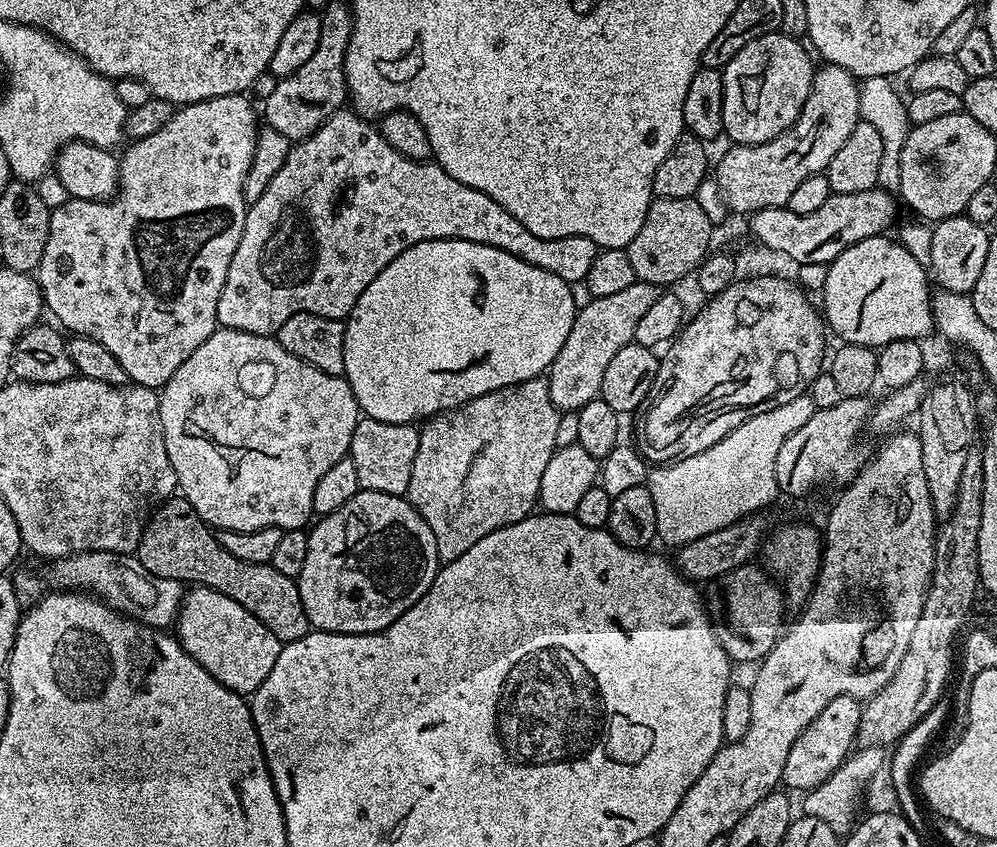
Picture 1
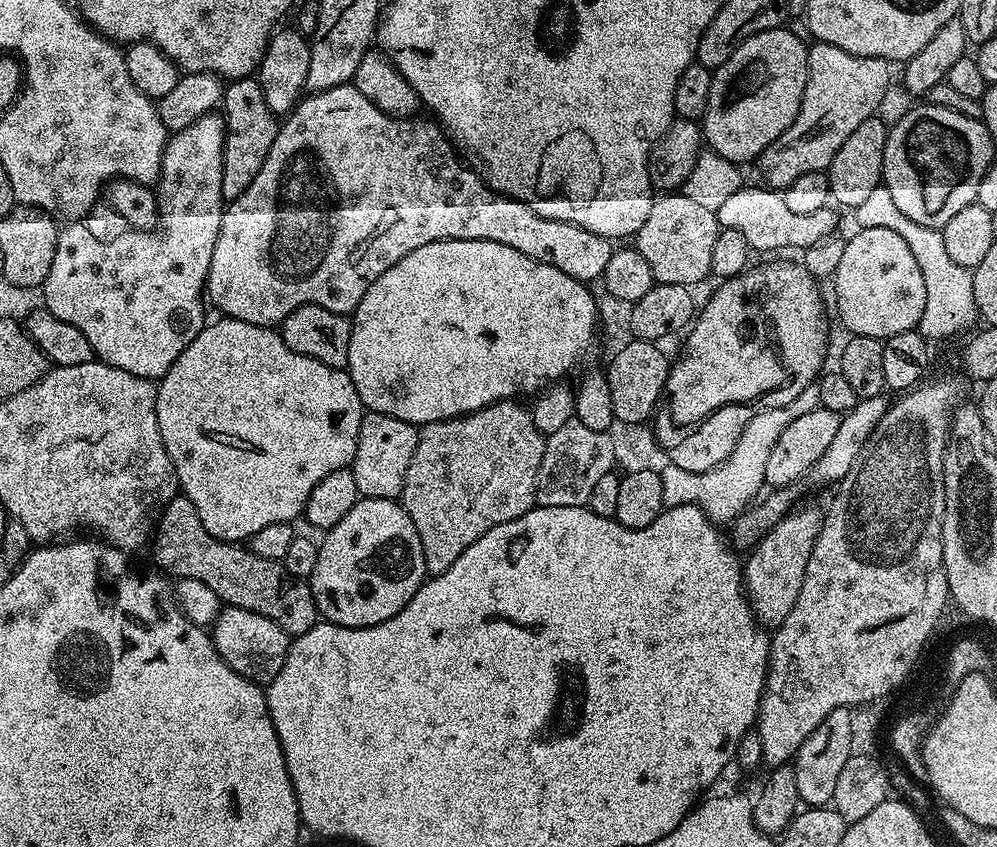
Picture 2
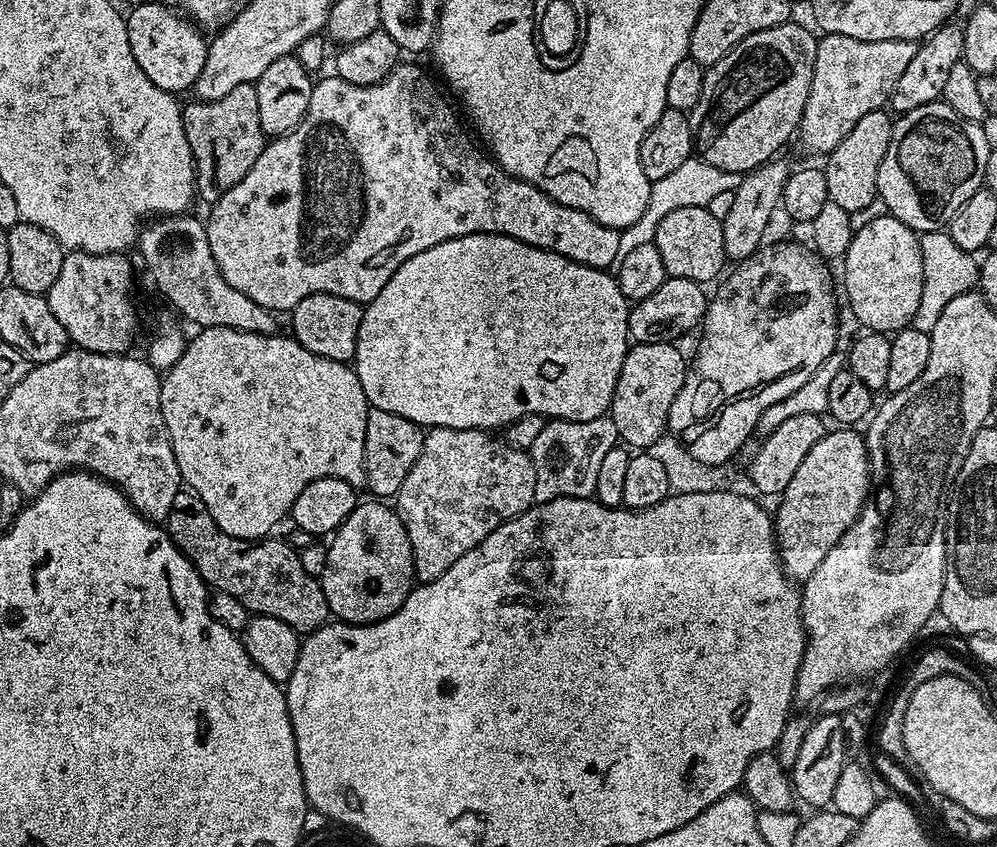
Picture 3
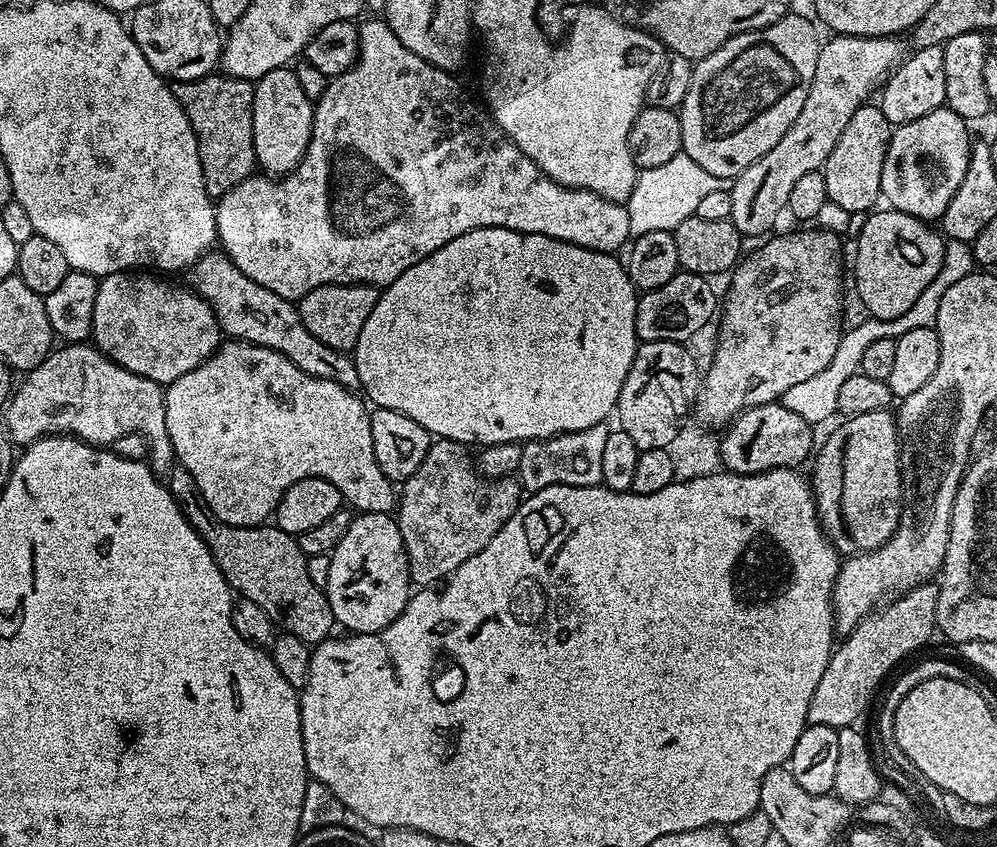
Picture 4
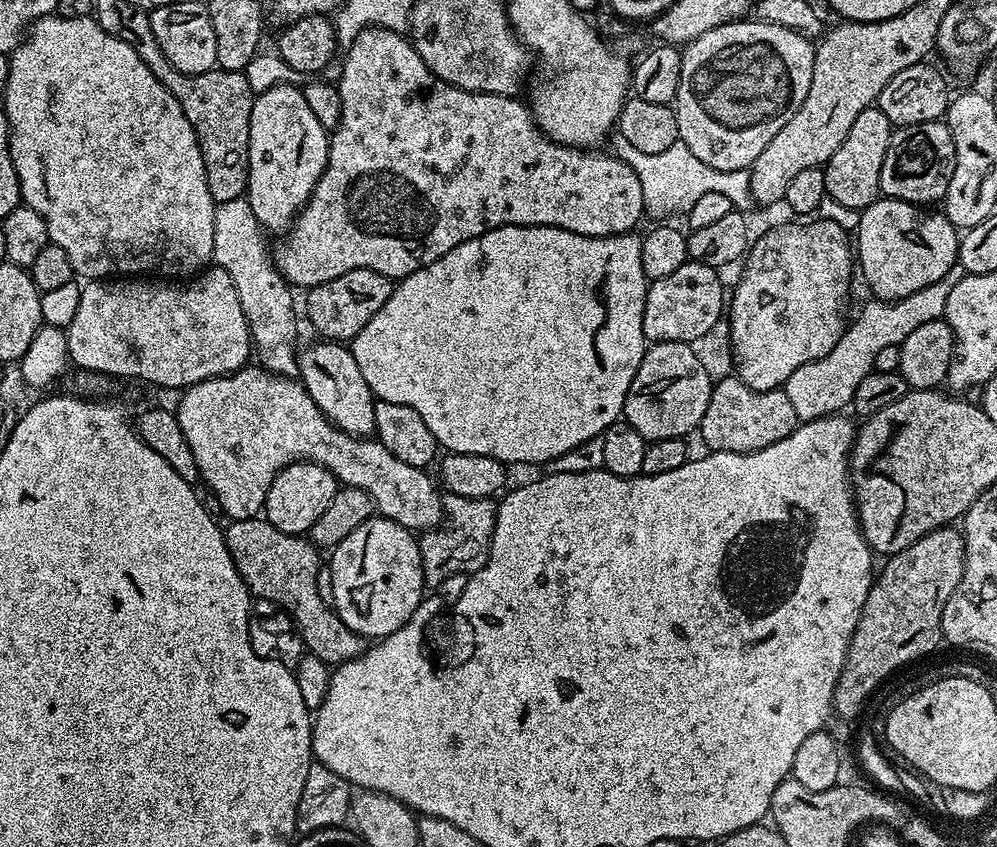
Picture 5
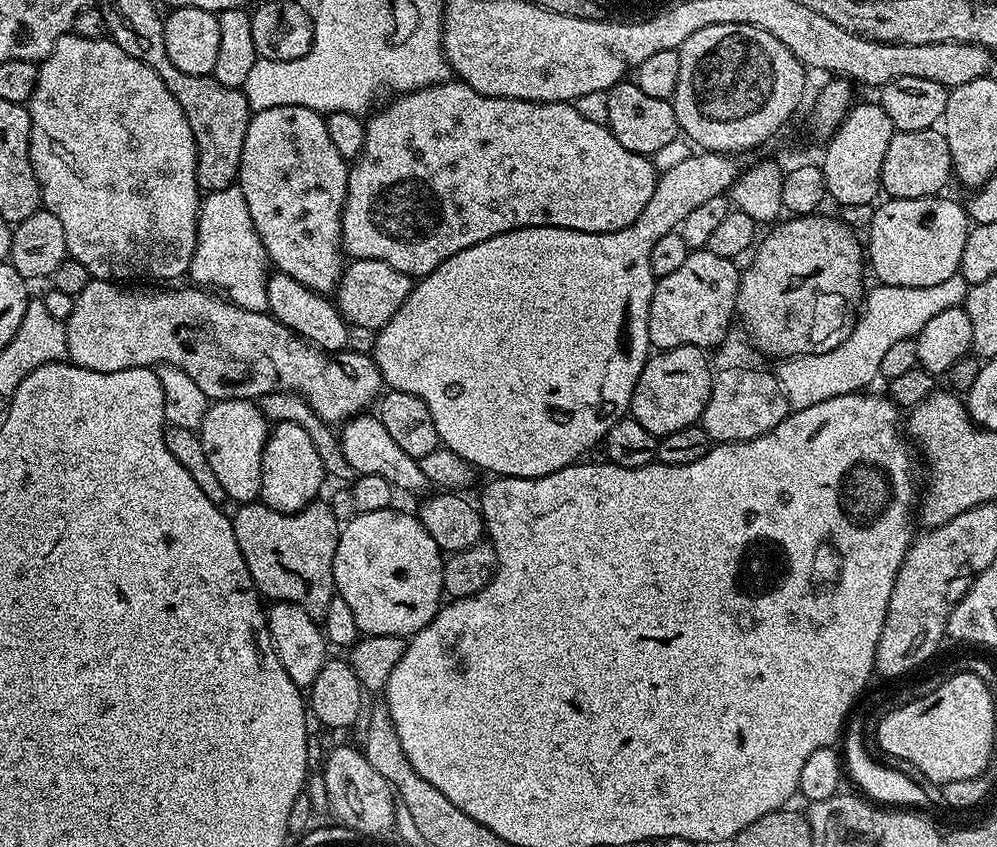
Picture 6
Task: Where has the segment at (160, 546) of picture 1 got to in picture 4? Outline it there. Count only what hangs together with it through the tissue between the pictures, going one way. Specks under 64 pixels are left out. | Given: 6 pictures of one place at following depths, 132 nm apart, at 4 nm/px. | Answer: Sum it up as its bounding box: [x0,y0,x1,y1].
[166,467,333,645]

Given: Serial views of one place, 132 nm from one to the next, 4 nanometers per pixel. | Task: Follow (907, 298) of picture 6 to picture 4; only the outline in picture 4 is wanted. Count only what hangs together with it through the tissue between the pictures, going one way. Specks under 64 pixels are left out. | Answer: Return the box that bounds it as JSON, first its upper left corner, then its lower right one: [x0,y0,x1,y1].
[779,240,973,426]

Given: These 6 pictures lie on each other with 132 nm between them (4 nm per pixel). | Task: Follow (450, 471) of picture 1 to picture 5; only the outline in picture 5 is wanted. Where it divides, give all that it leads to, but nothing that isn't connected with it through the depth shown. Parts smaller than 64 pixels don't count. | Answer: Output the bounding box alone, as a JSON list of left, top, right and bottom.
[419,494,497,585]

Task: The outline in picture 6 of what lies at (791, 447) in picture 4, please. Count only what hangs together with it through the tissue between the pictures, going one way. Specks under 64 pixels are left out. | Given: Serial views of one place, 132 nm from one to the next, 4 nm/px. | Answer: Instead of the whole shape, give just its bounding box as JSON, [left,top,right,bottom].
[698,367,790,444]

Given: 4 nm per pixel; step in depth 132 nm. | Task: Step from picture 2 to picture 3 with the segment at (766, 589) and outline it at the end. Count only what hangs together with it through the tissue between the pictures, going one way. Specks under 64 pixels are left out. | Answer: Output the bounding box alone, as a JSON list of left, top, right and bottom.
[774,426,870,582]

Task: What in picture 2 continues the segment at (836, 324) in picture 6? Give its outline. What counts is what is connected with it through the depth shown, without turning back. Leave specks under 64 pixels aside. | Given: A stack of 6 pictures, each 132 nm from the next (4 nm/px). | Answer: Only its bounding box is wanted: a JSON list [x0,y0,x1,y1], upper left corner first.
[654,258,828,472]

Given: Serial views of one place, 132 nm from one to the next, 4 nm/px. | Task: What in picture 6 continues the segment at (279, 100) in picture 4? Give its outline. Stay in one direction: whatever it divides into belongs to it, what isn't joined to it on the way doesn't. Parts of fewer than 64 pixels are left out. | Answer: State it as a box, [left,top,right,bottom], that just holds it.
[238,106,349,294]

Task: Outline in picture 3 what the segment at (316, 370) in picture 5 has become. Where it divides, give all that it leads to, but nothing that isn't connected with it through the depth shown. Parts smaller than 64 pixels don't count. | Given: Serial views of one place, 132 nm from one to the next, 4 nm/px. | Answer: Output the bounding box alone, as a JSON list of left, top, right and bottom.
[140,215,277,336]

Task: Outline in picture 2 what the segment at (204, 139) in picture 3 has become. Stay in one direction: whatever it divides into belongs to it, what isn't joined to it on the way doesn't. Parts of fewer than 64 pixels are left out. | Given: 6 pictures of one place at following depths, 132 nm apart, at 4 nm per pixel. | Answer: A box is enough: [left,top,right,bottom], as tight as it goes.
[222,79,278,202]

